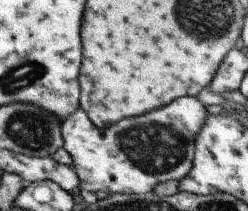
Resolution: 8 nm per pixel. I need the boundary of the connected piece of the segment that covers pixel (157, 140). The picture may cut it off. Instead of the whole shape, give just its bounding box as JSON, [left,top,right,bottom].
[63,96,208,194]

